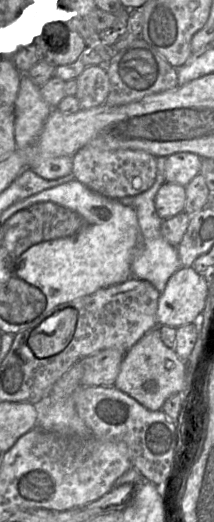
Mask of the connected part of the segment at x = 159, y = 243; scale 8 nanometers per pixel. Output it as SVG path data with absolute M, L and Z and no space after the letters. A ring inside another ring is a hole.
M156 157L157 169L154 184L143 193L134 197L133 209L136 212L141 230L141 249L133 256L131 262L132 276L150 282L160 294L164 291L170 277L182 266L177 253L177 247L168 243L161 235L163 220L155 209L155 196L165 181L165 163L167 157Z

